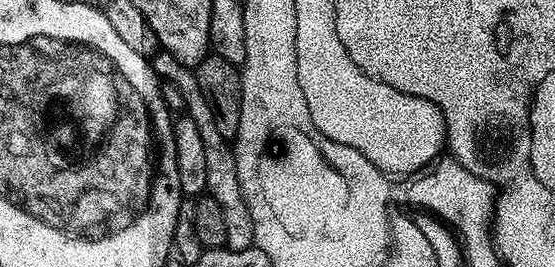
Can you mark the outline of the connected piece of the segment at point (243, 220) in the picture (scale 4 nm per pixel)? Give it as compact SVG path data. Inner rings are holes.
M165 49L159 50L153 56L152 66L159 80L171 79L174 82L179 97L186 102L185 110L192 117L192 121L196 121L196 129L200 129L200 138L204 141L204 154L208 169L206 191L209 198L214 199L216 205L220 205L220 209L224 213L226 246L231 251L243 251L255 246L252 217L249 216L248 205L245 204L245 199L241 195L240 177L238 176L234 148L231 140L220 137L220 129L216 129L216 120L212 118L212 109L208 105L204 93L200 93L197 74L191 68L184 66L179 59L168 54Z

